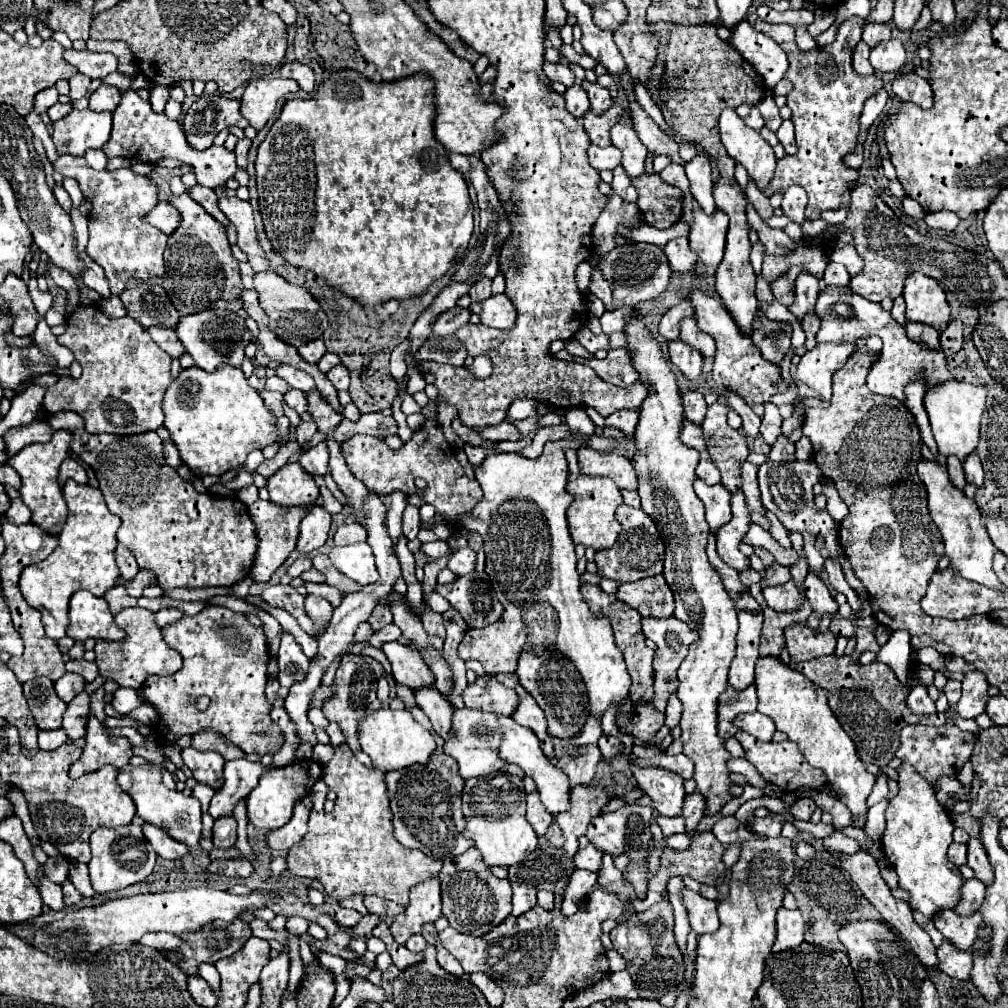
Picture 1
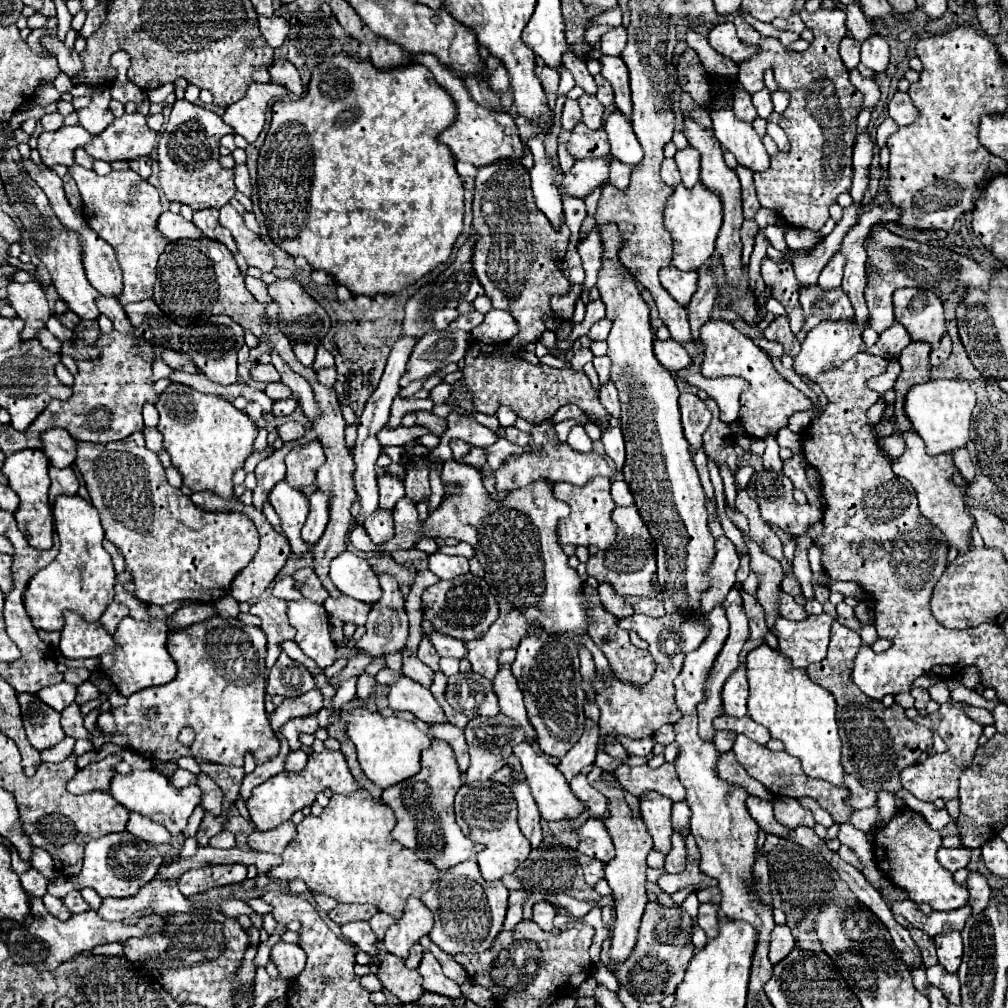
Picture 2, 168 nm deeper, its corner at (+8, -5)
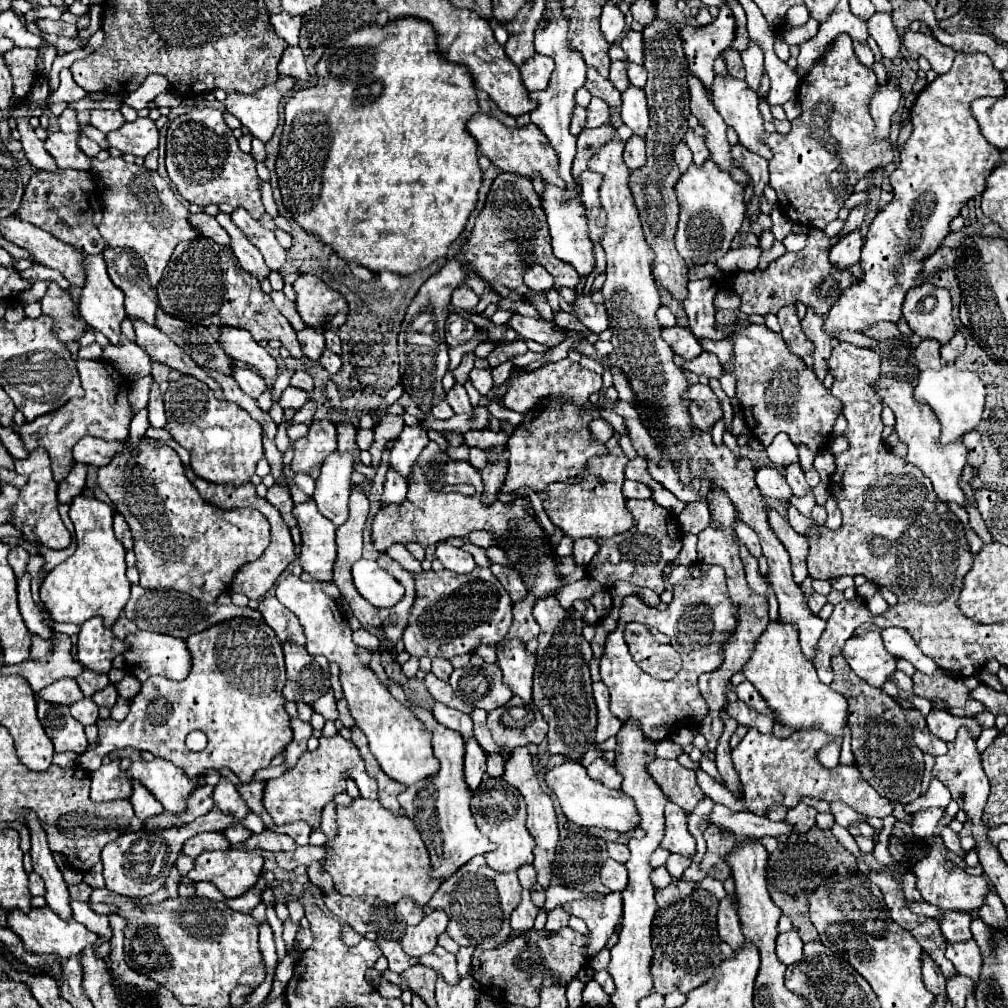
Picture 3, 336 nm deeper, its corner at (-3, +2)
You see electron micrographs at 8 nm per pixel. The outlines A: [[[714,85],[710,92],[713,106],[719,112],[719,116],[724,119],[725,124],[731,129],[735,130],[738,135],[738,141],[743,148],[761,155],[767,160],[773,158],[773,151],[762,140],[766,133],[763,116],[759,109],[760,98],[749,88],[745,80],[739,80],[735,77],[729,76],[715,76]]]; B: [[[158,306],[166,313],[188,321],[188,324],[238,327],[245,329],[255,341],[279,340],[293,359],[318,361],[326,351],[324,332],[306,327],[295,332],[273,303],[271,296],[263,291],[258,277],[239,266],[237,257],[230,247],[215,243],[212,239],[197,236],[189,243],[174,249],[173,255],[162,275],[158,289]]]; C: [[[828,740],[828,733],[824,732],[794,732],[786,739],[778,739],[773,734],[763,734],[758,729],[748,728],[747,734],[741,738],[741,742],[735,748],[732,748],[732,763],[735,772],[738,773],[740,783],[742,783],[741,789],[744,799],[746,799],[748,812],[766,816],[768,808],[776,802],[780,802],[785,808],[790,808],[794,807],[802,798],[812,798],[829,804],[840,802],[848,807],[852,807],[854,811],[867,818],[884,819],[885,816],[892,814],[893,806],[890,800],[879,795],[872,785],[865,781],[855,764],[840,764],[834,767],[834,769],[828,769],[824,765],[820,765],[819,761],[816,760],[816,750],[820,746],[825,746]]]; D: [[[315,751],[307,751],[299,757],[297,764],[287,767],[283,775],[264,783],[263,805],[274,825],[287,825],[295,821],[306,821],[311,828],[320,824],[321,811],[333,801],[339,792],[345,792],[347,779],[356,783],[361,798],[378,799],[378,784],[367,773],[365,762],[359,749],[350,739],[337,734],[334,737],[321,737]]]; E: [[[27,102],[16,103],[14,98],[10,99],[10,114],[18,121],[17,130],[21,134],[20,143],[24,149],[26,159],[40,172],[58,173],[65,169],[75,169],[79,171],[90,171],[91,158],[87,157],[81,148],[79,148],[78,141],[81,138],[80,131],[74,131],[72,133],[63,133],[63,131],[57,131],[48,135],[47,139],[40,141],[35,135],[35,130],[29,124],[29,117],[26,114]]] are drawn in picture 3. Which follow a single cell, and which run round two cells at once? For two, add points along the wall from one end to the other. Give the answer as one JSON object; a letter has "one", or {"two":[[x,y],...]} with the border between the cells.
{"A":"one","B":{"two":[[296,332],[302,352],[308,357]]},"C":"one","D":"one","E":{"two":[[44,142],[43,145],[54,158],[54,162],[62,169]]}}

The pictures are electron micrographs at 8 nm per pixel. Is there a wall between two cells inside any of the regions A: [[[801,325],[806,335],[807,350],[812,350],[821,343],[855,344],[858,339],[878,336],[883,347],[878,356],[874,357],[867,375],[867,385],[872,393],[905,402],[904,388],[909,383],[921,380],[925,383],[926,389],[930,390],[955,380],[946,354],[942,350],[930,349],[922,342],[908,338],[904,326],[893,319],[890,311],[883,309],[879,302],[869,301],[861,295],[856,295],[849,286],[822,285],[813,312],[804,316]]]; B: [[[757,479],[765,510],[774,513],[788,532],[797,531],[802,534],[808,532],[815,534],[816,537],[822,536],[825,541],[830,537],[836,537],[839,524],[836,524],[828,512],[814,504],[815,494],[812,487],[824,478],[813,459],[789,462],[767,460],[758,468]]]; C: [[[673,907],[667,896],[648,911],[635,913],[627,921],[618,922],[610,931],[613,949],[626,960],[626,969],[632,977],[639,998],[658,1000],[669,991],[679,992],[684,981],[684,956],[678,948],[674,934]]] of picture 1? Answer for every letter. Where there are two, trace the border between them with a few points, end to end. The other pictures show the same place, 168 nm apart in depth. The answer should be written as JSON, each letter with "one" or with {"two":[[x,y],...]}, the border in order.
{"A":{"two":[[813,312],[820,317],[819,328],[815,335],[817,343]]},"B":"one","C":"one"}

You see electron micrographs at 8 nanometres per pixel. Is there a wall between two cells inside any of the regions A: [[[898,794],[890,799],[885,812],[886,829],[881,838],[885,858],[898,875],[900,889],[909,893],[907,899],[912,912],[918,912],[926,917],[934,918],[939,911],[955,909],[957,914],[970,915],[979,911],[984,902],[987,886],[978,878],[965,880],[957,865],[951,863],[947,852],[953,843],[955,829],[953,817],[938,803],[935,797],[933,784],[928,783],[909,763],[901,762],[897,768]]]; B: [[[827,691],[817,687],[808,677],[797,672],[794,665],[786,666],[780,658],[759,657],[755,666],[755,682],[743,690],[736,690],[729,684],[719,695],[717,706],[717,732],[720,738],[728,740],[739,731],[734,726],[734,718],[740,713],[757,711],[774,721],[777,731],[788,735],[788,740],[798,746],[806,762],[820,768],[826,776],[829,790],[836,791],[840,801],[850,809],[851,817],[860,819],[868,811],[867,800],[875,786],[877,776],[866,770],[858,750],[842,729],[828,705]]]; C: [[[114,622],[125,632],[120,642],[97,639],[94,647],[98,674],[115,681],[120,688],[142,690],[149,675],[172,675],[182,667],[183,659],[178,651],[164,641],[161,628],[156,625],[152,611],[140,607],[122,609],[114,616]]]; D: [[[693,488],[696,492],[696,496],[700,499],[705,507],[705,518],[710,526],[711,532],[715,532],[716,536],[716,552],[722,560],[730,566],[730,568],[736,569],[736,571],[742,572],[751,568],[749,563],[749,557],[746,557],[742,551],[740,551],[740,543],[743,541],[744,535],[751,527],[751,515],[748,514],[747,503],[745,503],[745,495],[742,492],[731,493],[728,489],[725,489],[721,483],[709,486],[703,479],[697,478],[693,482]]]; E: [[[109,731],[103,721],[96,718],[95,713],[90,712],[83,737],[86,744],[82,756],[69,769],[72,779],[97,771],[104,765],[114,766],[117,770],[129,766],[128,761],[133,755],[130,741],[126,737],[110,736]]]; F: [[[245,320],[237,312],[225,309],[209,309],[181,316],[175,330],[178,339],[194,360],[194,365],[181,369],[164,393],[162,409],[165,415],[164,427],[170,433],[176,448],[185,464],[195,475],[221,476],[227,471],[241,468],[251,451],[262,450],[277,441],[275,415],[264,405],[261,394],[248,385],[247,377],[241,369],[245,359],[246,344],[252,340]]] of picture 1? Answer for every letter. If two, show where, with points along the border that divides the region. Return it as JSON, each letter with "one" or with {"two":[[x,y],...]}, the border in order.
{"A":{"two":[[965,880],[959,888],[960,898],[955,908]]},"B":{"two":[[755,682],[757,696],[757,709]]},"C":"one","D":{"two":[[731,494],[731,519],[715,532]]},"E":"one","F":{"two":[[194,364],[209,371],[223,363],[240,367]]}}

